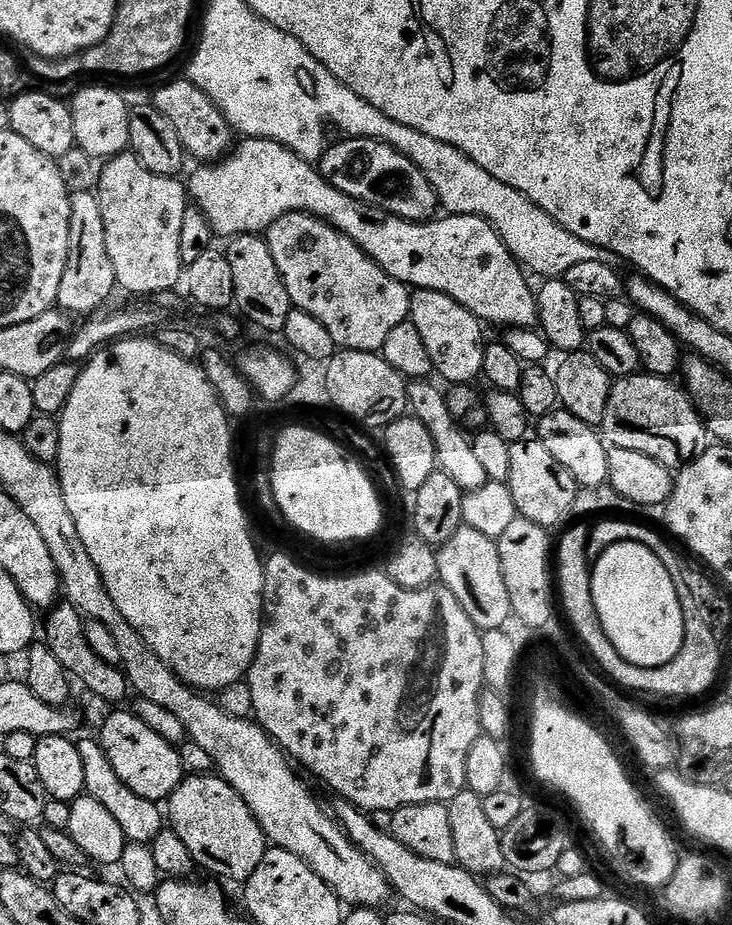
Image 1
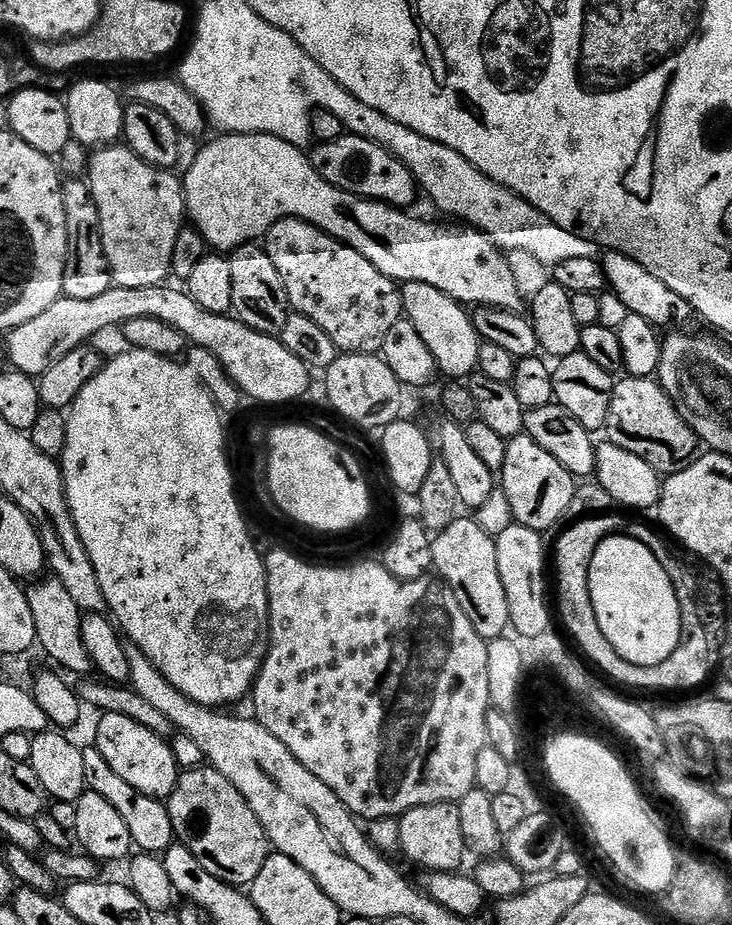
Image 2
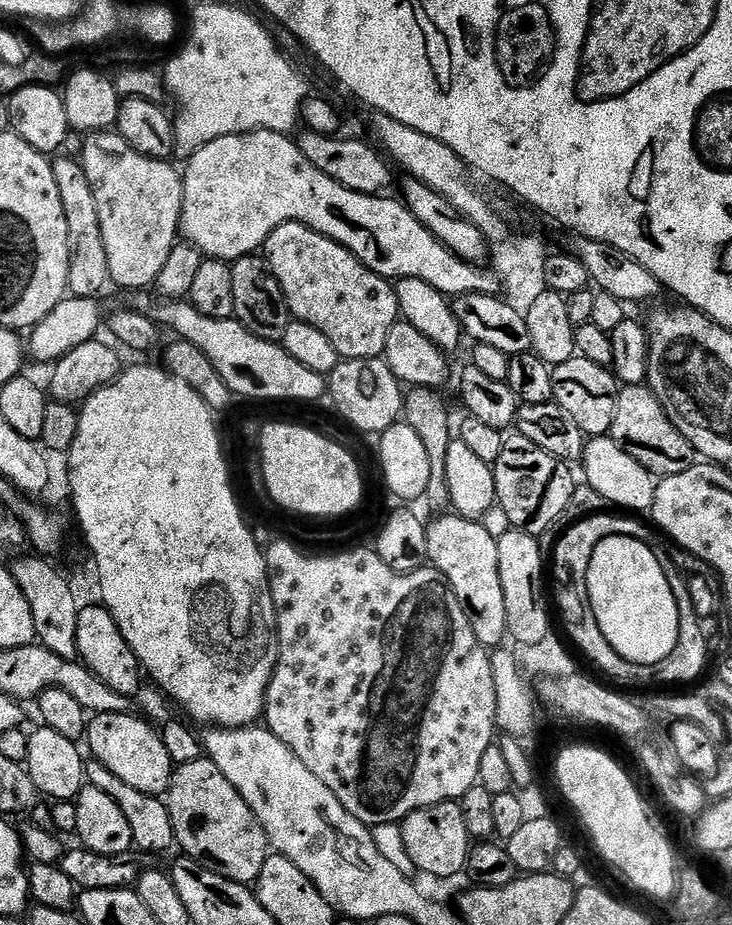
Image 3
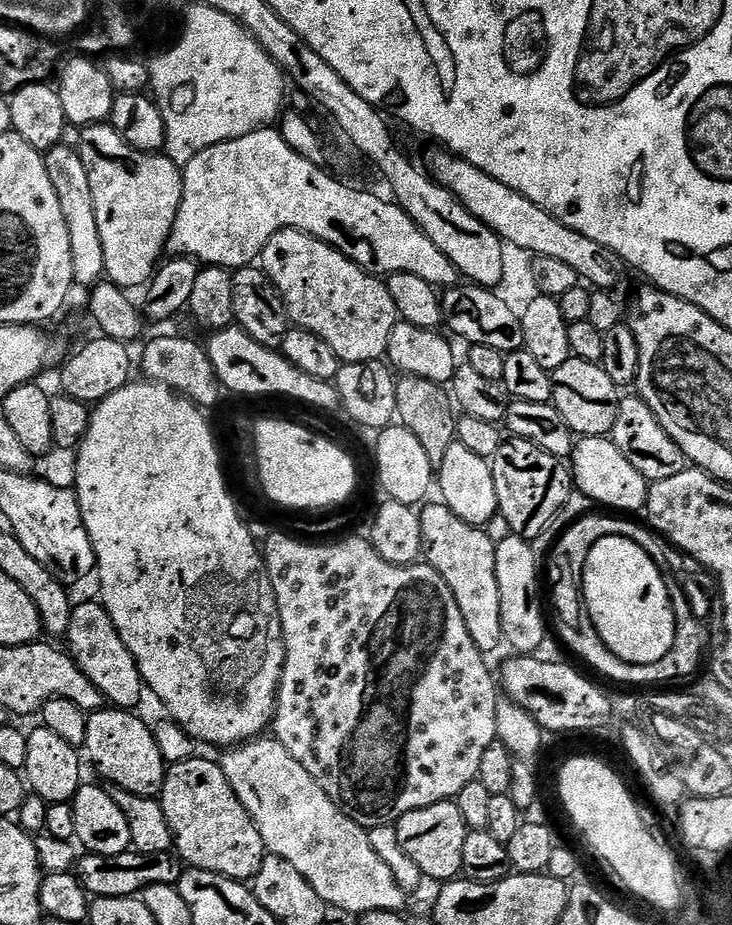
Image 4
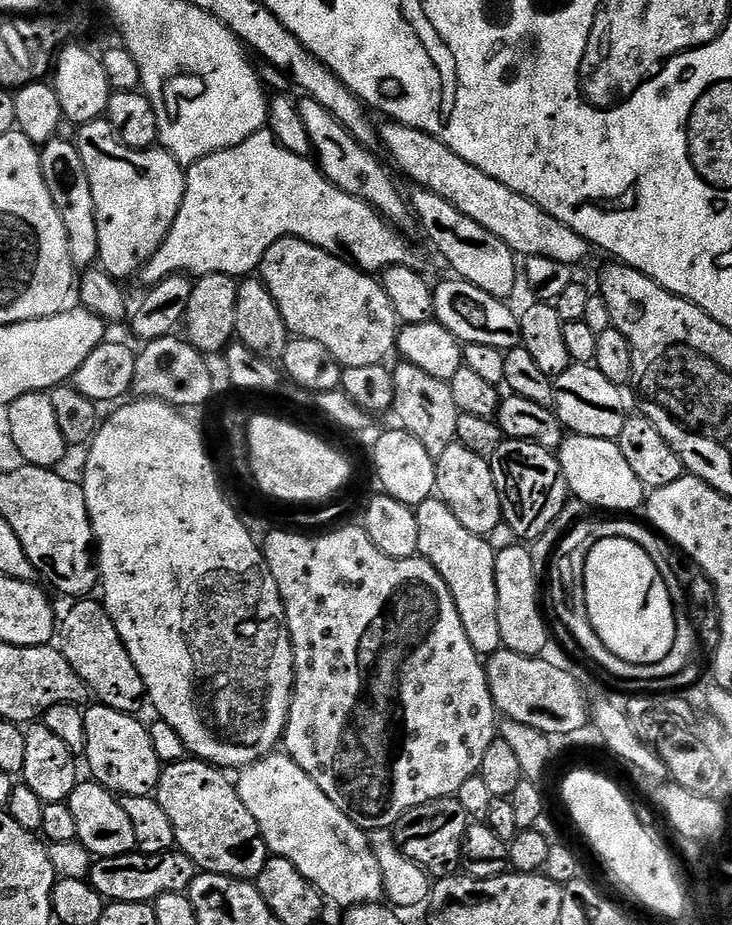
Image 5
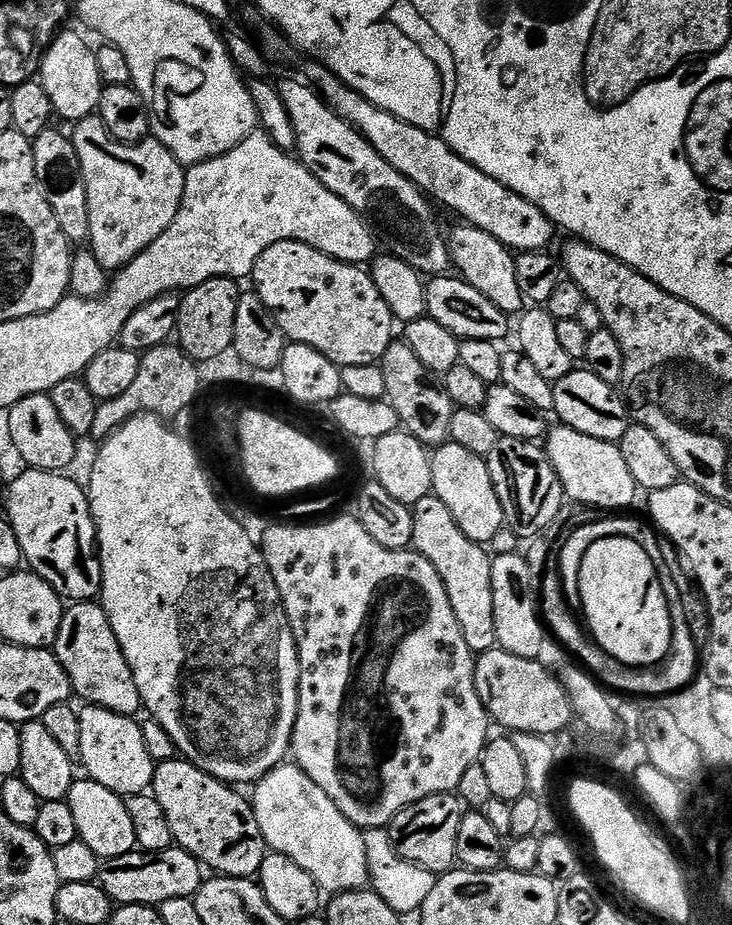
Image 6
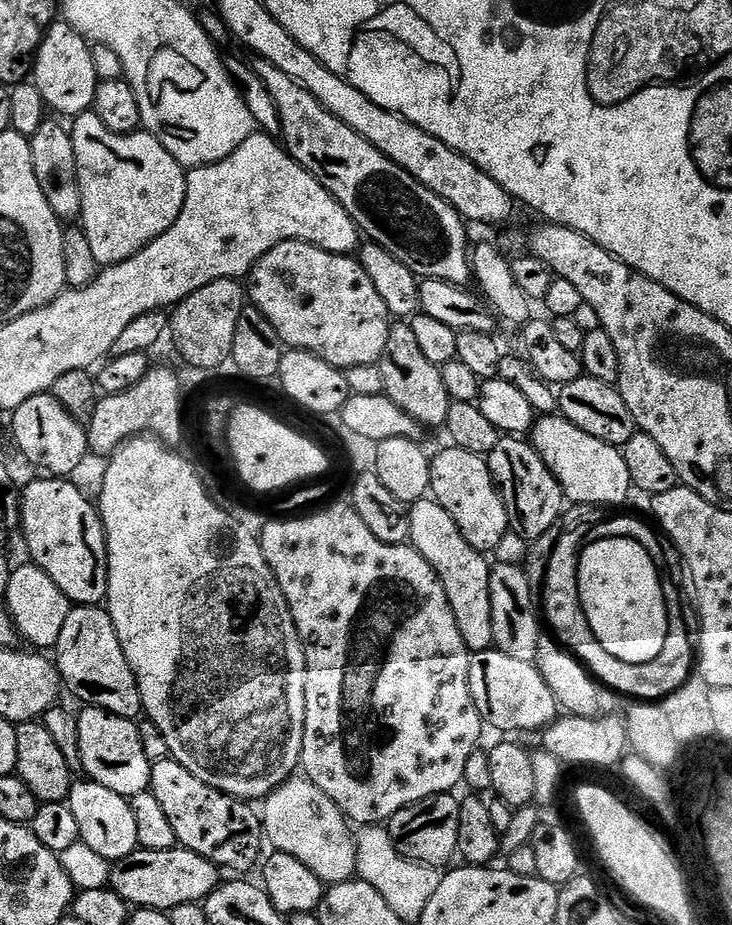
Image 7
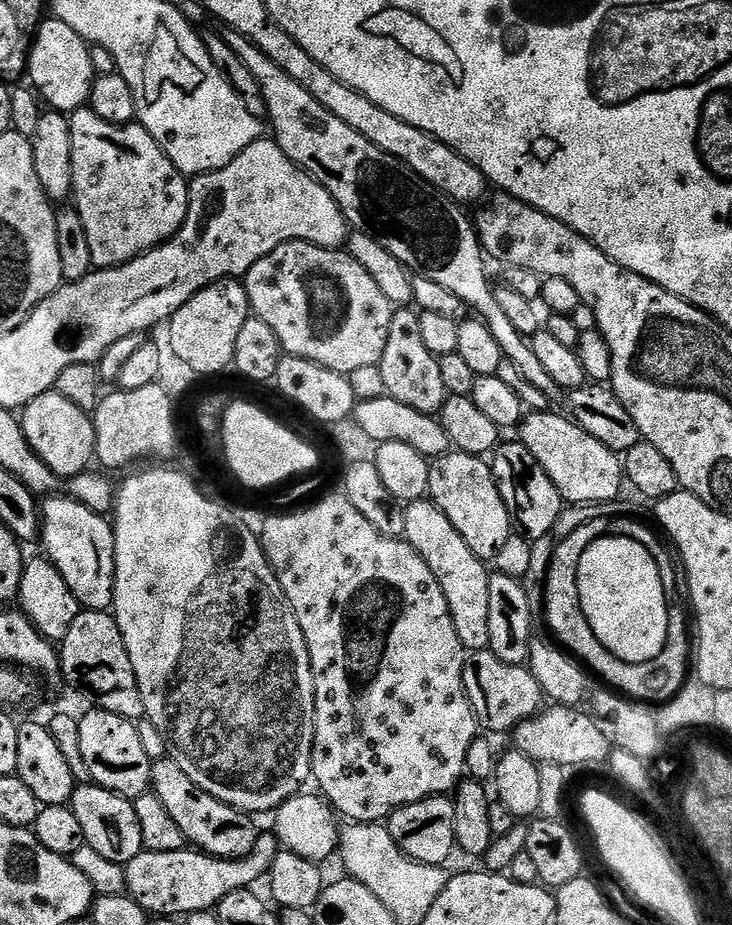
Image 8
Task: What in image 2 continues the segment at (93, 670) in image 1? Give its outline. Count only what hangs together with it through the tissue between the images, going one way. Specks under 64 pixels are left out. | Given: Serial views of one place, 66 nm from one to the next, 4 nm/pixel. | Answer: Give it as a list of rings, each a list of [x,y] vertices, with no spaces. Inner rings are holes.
[[[37,579],[33,583],[37,584],[27,589],[30,611],[34,613],[34,630],[39,651],[44,651],[57,664],[53,665],[65,673],[77,672],[80,676],[86,675],[87,672],[91,673],[93,671],[92,659],[86,650],[86,642],[82,642],[84,616],[78,602],[74,602],[73,596],[67,592],[66,586],[62,586],[60,580],[44,579]]]

